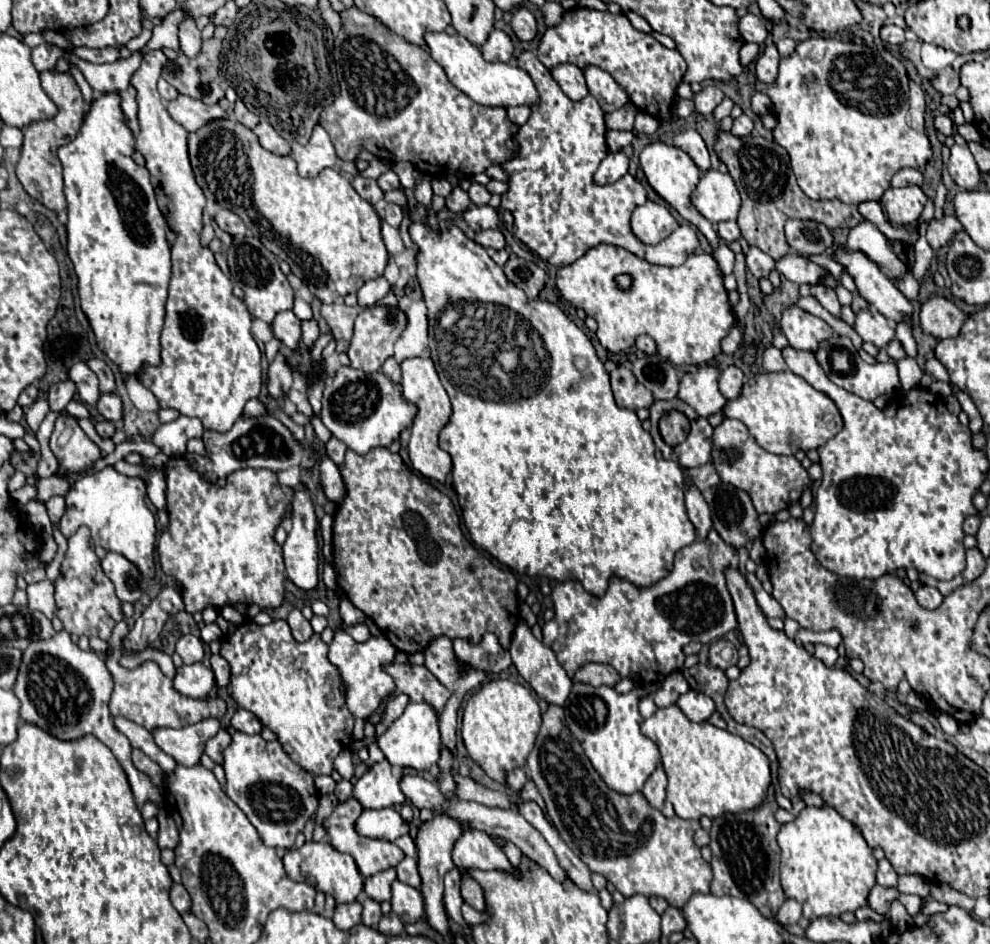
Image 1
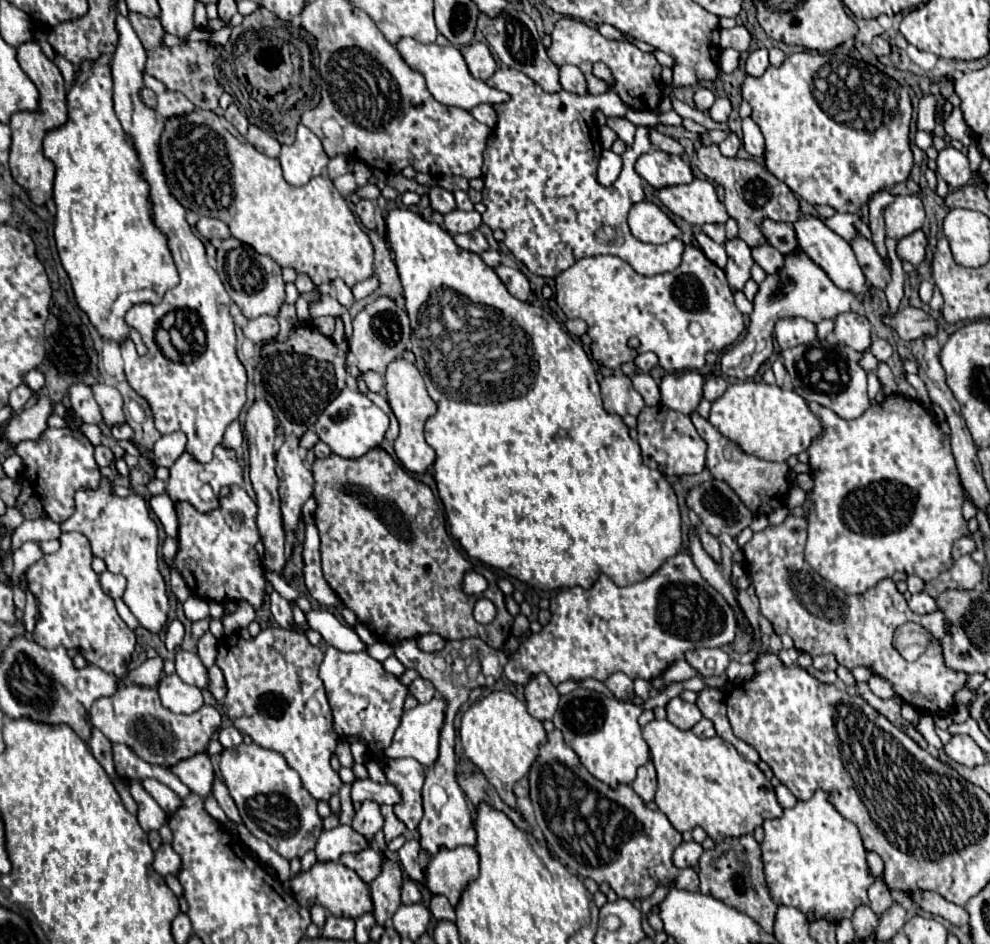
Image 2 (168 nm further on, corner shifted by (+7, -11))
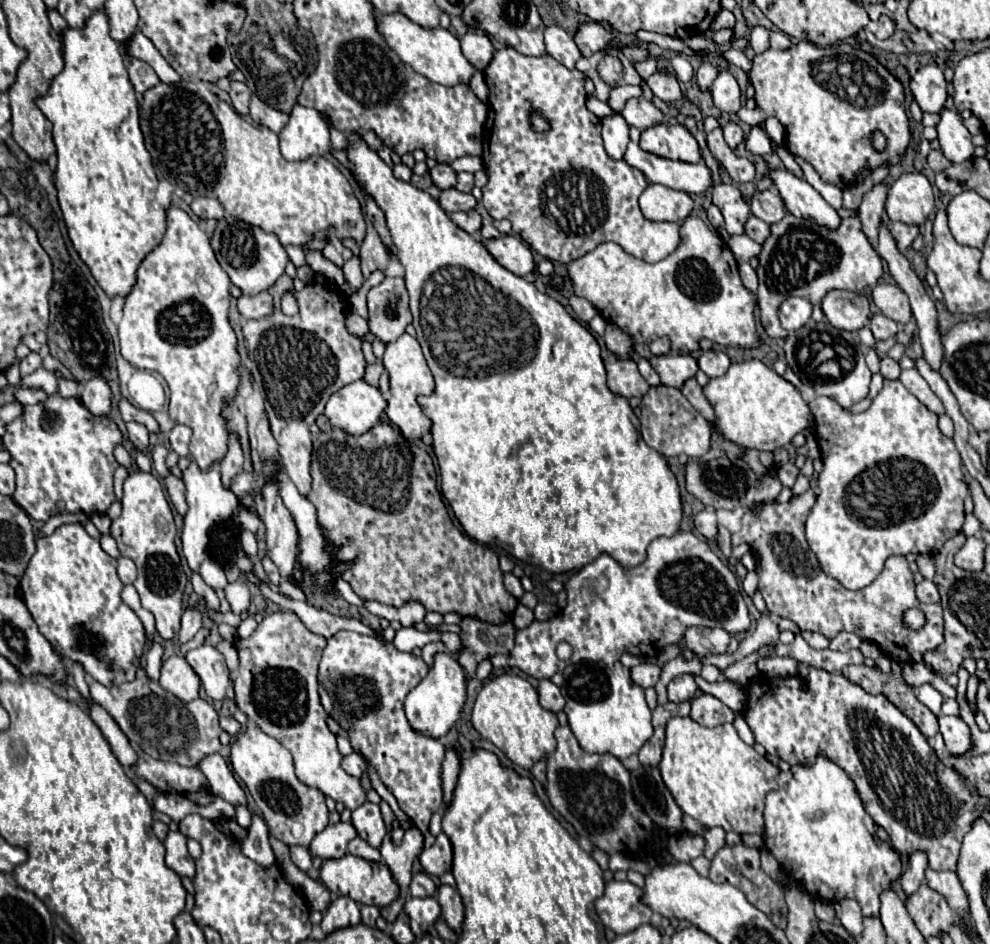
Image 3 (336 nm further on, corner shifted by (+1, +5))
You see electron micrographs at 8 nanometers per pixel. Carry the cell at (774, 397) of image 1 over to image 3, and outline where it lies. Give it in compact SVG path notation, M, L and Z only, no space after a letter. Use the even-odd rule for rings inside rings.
M760 360L732 364L724 376L712 378L708 382L704 394L714 406L722 436L744 448L774 452L788 446L790 440L796 434L804 432L812 422L808 404L804 402L796 386L778 376Z

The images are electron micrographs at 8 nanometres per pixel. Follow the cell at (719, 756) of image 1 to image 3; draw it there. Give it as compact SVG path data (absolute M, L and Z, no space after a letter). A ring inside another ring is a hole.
M674 716L666 722L666 744L660 762L666 788L684 814L704 826L720 826L738 834L762 834L764 796L778 788L778 766L740 740L732 724L706 728L692 718Z

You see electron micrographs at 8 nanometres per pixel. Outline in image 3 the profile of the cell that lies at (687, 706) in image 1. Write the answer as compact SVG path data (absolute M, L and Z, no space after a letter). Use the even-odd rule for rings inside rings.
M682 674L676 676L670 684L668 684L668 700L670 702L690 702L696 694L698 686L694 682L694 678L690 674Z

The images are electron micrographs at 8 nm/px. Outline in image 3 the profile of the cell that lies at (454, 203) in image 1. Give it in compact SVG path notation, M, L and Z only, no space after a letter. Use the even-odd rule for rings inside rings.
M438 164L430 170L432 182L434 186L438 186L440 190L448 190L456 186L456 172L450 168L450 164Z

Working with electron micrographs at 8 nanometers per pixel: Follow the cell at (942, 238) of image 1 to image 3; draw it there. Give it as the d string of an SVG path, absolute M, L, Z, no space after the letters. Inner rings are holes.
M890 220L886 224L888 224L888 228L890 228L892 236L896 238L896 244L898 244L898 248L902 252L906 248L910 248L912 242L914 242L914 238L920 234L918 226L910 226L910 224L902 224L902 222L890 222Z

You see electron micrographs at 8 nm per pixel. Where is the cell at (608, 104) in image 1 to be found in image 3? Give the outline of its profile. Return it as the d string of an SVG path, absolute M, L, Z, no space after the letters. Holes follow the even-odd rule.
M548 26L544 32L544 40L546 50L554 60L564 64L568 70L576 68L576 62L580 60L580 50L570 34L566 34L560 26Z

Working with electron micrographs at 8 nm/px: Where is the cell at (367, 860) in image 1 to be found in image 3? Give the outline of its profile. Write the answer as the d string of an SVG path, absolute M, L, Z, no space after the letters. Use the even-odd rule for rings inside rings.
M354 838L350 844L348 844L348 852L354 854L354 856L360 856L364 860L370 860L370 862L380 862L380 852L378 848L370 846L366 840L362 838Z

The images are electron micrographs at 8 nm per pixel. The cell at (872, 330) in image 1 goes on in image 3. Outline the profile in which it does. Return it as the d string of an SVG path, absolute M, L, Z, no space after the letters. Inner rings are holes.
M832 290L822 300L822 310L834 328L856 332L870 320L870 300L858 292Z

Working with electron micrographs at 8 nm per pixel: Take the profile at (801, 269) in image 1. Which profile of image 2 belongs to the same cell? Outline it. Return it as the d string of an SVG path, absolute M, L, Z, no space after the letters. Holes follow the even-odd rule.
M768 242L760 244L760 246L754 246L752 248L752 258L756 264L760 264L764 268L766 274L772 274L774 270L778 270L782 264L784 264L784 256L772 248Z

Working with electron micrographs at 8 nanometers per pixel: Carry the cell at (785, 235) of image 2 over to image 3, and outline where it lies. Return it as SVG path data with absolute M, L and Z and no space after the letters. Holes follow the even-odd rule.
M776 188L764 190L764 192L756 192L752 196L750 210L752 210L754 216L758 216L760 220L764 220L766 224L780 222L786 216L784 202L782 202L782 198L780 198L780 194L778 194Z

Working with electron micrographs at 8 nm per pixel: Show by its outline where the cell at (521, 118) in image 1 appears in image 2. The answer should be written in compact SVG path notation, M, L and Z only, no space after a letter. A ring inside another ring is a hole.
M478 104L478 106L474 106L474 108L470 110L470 114L472 114L478 122L482 122L482 124L486 124L486 126L490 126L490 128L496 126L496 112L494 112L494 108L492 108L490 104Z

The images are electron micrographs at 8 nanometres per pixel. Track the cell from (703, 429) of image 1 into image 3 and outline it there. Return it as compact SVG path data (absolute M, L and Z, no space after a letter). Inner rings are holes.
M656 386L650 388L644 398L642 398L642 416L640 416L640 426L642 426L642 438L650 448L660 452L662 456L680 456L686 454L690 458L702 458L712 444L712 430L710 424L700 416L692 404L684 398L684 394L676 388L668 386Z

